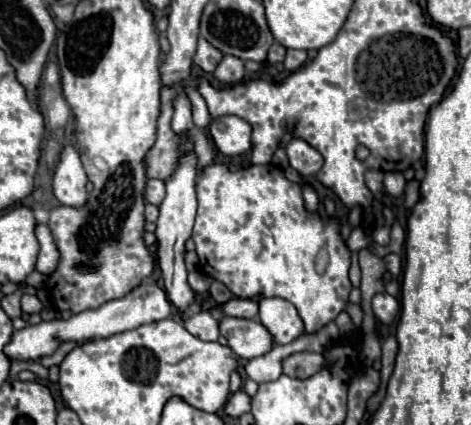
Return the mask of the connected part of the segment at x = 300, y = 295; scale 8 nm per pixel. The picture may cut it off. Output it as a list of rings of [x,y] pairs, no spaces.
[[[211,163],[203,167],[197,181],[199,209],[193,227],[193,241],[197,245],[201,271],[221,281],[235,297],[281,297],[291,301],[297,307],[307,333],[321,329],[327,325],[327,321],[335,321],[347,305],[349,293],[353,289],[349,281],[351,251],[341,237],[341,223],[337,219],[323,221],[319,213],[307,211],[301,187],[289,181],[281,167],[271,163],[249,165],[239,171],[229,171],[229,167],[223,163]]]

